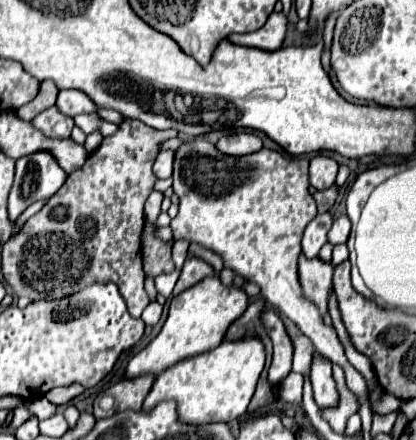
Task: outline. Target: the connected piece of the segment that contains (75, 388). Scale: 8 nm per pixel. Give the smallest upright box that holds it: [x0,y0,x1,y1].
[46,383,84,407]

